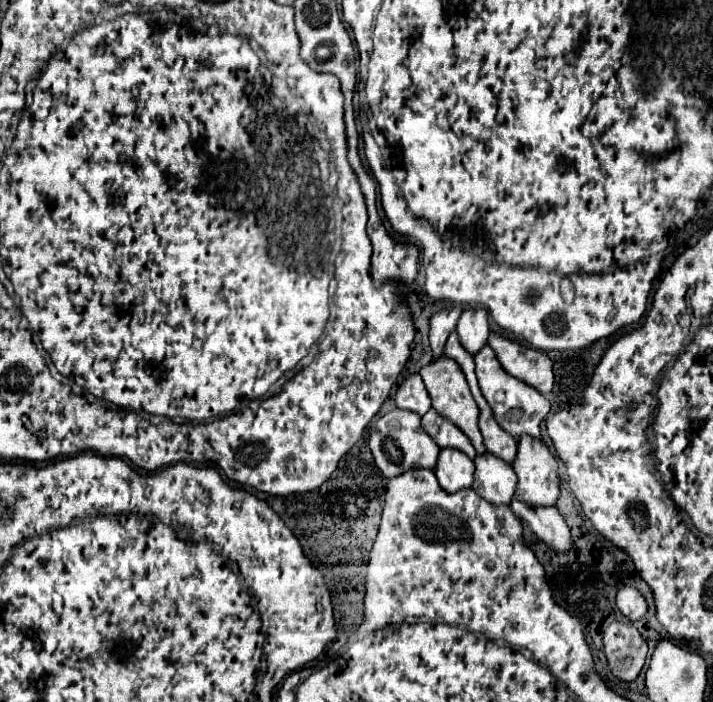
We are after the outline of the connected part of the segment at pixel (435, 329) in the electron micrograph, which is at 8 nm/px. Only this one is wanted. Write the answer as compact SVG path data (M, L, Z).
M452 307L452 309L442 309L430 319L430 347L432 347L434 359L440 359L444 355L446 339L450 337L452 331L456 331L460 313L462 313L462 307Z

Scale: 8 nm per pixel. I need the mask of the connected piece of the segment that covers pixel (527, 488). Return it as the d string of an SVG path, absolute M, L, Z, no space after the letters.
M522 435L518 441L518 455L512 465L518 475L516 499L526 505L556 505L558 499L558 463L540 439Z

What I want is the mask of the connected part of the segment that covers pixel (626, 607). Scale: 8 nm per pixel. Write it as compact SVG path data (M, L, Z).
M618 589L616 605L630 621L642 619L646 615L646 611L648 611L646 599L642 597L642 593L638 589Z

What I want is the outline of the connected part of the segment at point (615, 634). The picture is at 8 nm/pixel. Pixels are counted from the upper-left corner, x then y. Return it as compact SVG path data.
M612 621L604 631L604 653L614 677L634 681L646 663L648 645L632 623Z

